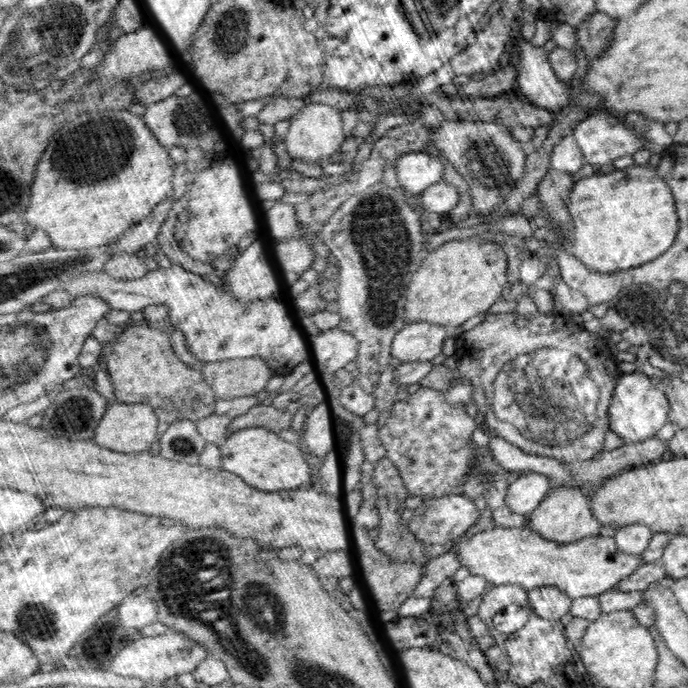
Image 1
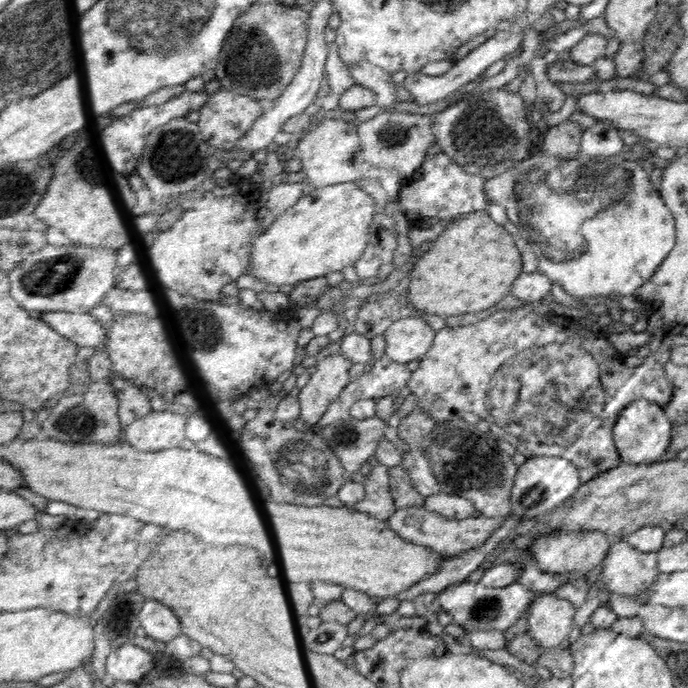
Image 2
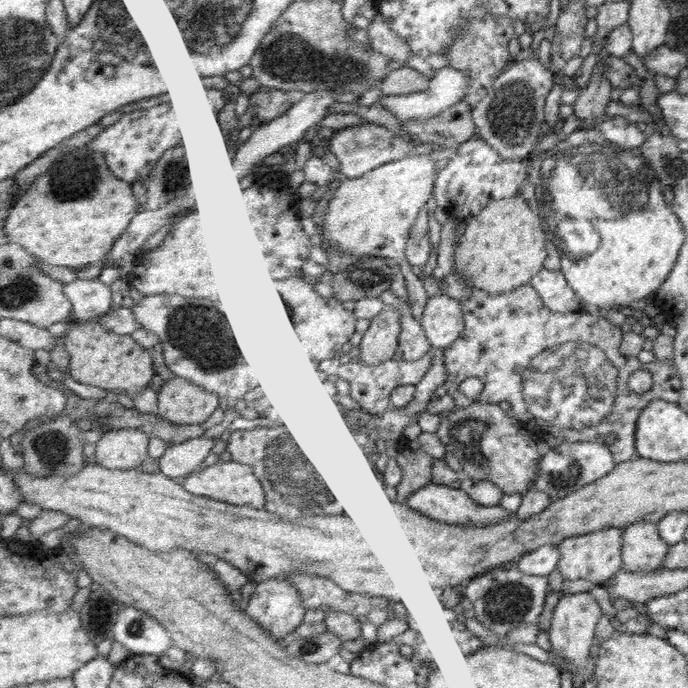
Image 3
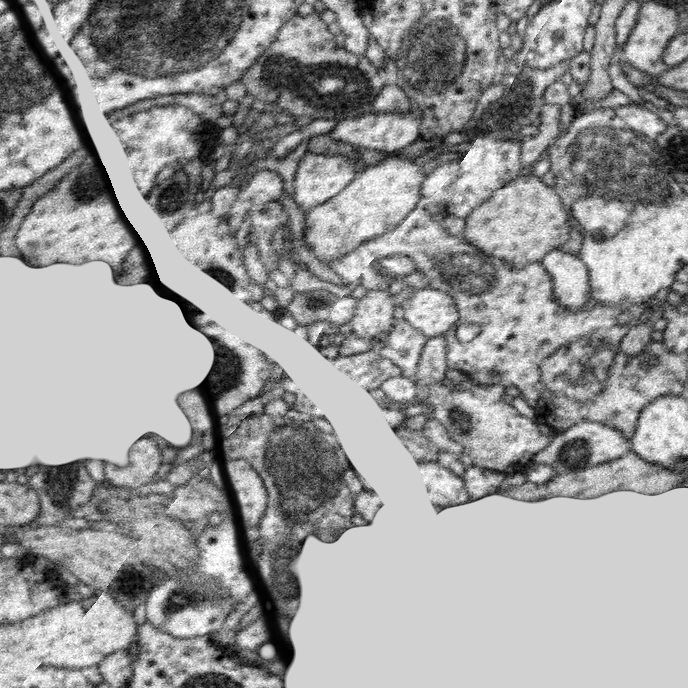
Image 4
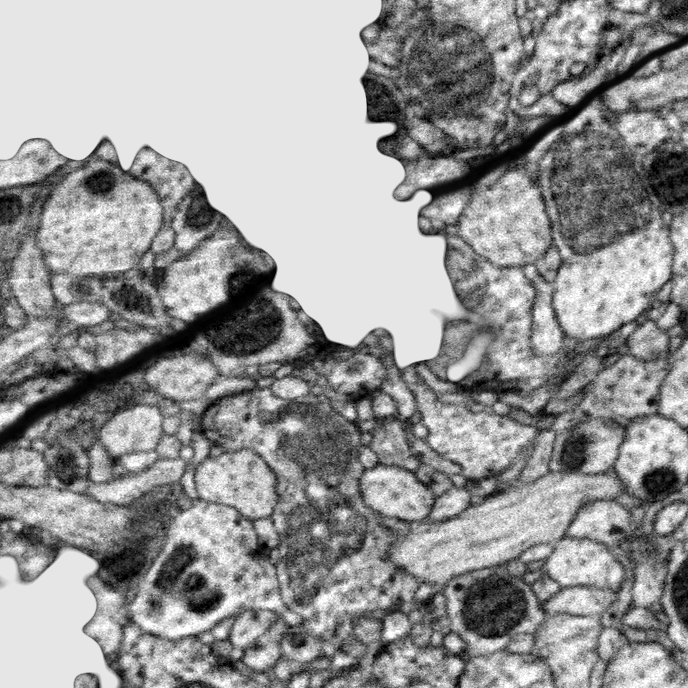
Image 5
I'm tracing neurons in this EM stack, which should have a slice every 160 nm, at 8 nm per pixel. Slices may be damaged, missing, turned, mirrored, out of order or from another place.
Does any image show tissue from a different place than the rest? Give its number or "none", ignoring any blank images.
none

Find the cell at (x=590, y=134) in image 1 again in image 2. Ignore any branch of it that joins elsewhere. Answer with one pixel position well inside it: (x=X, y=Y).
(x=667, y=124)

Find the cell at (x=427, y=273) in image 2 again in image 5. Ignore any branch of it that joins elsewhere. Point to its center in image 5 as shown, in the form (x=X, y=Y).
(x=512, y=227)

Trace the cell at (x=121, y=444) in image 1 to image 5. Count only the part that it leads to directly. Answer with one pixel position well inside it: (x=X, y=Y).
(x=141, y=428)

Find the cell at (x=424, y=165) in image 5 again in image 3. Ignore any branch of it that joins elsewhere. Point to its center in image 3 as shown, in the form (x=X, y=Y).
(x=374, y=215)

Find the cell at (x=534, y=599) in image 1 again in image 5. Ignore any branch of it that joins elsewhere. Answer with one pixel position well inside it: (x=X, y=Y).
(x=570, y=643)

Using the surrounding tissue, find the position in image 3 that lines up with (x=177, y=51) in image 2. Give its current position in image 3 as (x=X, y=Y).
(x=207, y=39)

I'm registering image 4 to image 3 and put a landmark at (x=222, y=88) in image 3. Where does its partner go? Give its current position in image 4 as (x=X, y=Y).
(x=198, y=104)

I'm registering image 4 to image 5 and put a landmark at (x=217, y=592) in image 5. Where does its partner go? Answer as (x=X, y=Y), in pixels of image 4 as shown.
(x=239, y=589)

